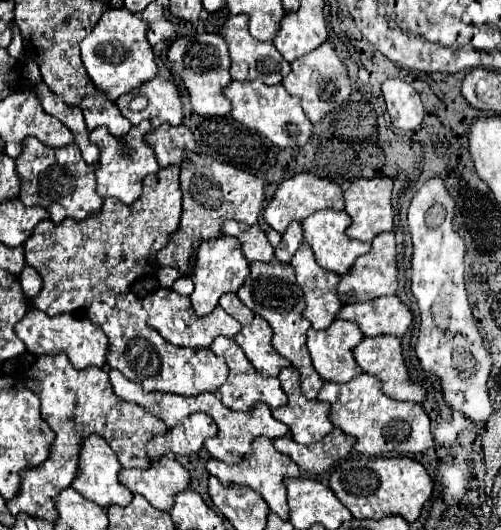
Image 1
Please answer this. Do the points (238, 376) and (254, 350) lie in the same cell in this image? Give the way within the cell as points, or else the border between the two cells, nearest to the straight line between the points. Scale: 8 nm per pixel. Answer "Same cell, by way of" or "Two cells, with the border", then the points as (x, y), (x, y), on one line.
Two cells, with the border (234, 338), (235, 342), (245, 352), (249, 362), (258, 371), (265, 373), (267, 376), (277, 377)

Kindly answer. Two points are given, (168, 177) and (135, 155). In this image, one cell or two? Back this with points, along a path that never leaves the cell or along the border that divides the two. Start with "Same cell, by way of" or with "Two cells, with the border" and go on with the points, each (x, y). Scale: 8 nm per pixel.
Two cells, with the border (134, 202), (138, 200), (138, 197), (141, 197), (142, 183), (145, 179), (145, 176), (148, 176), (149, 174), (156, 174), (161, 168)

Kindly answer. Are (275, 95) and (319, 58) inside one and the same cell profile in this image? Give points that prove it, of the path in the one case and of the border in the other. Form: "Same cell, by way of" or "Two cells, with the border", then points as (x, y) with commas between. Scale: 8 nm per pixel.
Two cells, with the border (282, 83), (283, 86), (291, 93), (291, 96), (296, 96), (298, 99), (300, 99), (303, 112), (305, 112), (307, 118), (312, 122), (312, 125)

